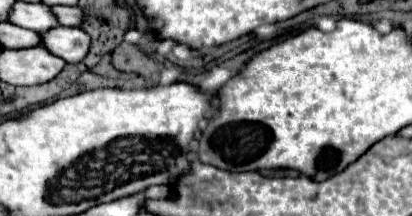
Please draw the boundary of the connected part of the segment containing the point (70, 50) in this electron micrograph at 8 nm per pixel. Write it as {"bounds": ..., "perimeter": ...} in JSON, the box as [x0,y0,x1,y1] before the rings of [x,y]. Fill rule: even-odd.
{"bounds":[42,27,90,63],"perimeter":[[[54,27],[42,33],[42,45],[66,63],[80,63],[90,51],[90,35],[78,27]]]}

